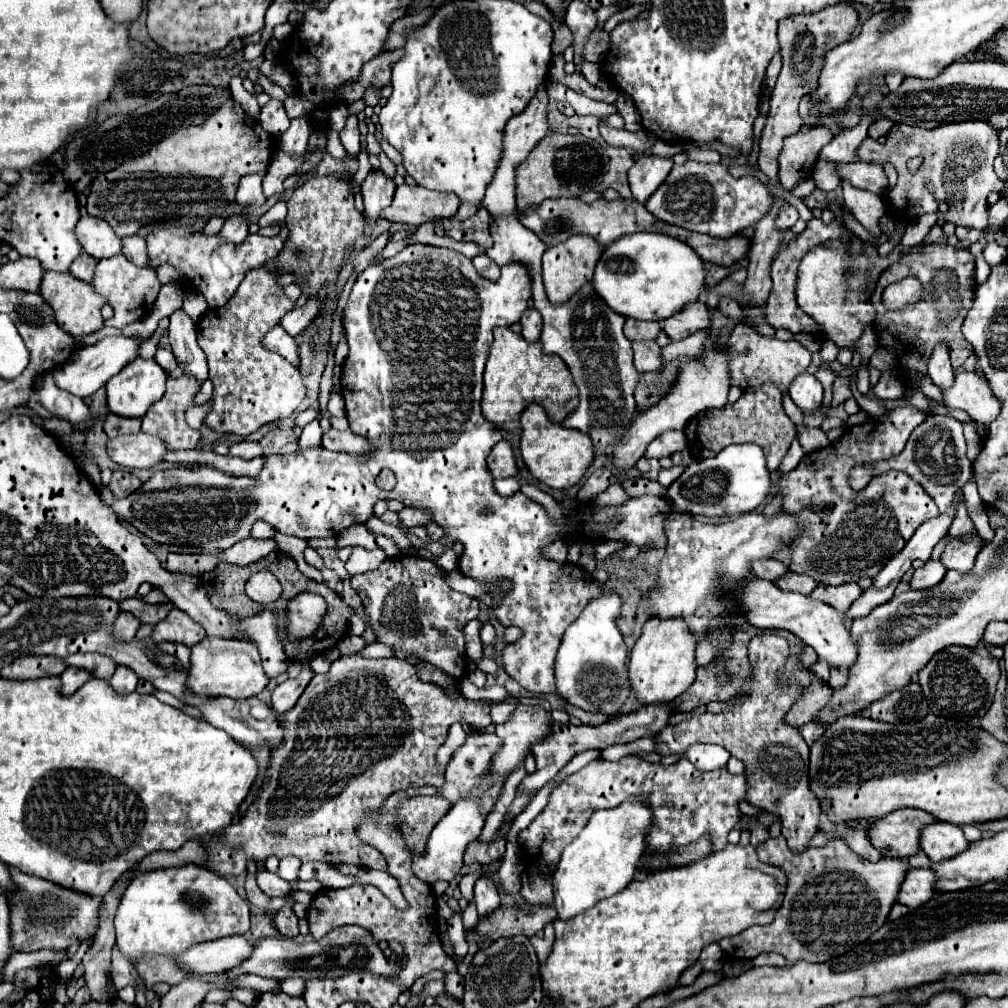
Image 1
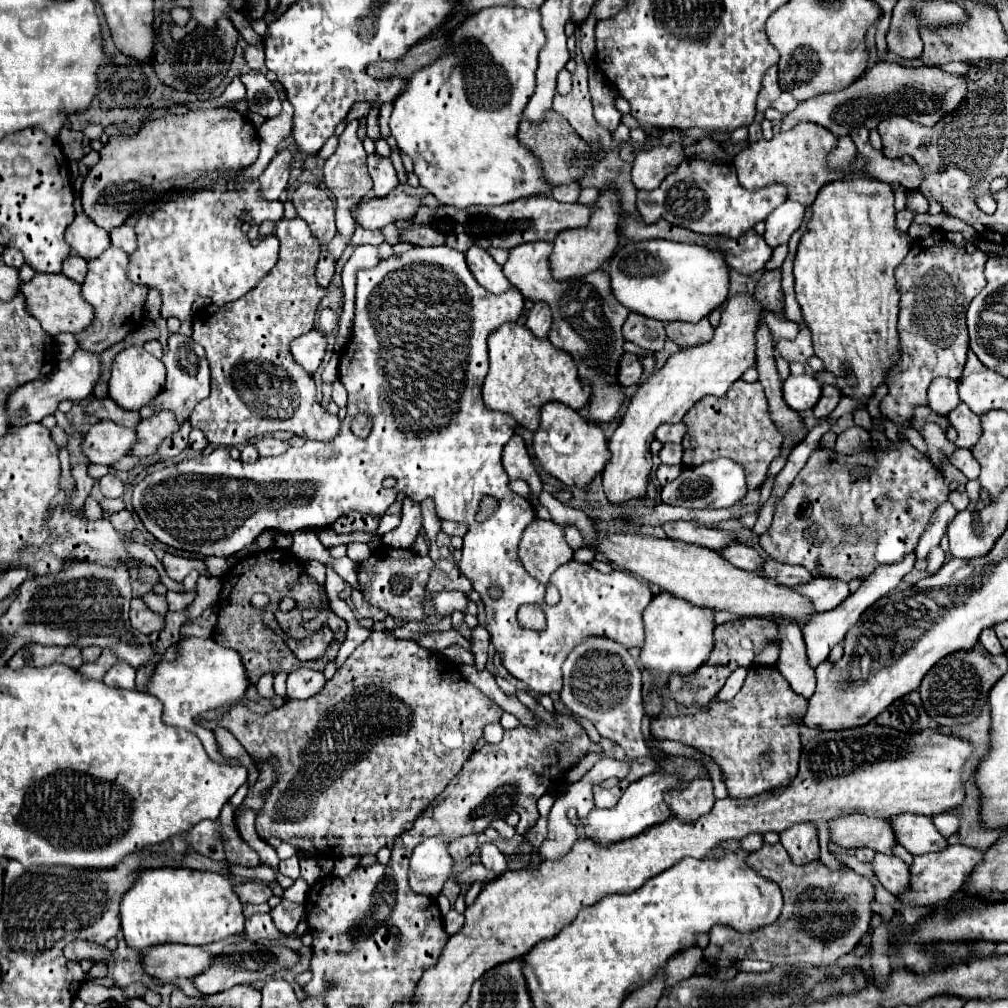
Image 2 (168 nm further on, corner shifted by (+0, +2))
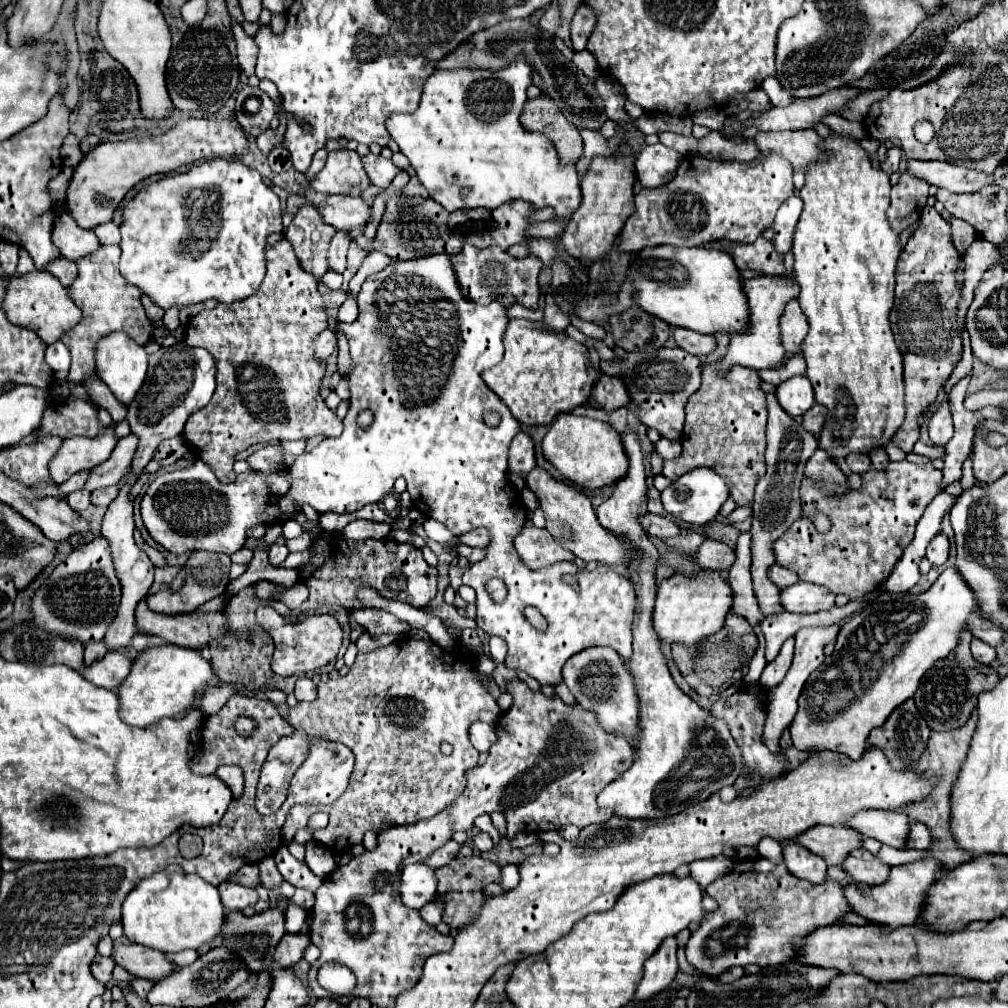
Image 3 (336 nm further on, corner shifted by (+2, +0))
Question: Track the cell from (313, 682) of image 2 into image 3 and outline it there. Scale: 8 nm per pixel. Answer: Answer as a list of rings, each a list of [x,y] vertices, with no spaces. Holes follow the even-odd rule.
[[[299,677],[295,683],[297,701],[313,701],[317,697],[317,685],[309,677]]]

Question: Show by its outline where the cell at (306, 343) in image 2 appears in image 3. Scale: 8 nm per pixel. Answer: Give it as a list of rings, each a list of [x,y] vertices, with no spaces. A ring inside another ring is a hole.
[[[325,329],[317,339],[315,339],[315,355],[325,361],[333,351],[337,349],[337,335],[331,329]]]

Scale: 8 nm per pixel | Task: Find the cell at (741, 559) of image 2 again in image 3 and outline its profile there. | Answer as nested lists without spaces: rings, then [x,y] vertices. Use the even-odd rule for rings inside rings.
[[[705,539],[699,549],[693,553],[693,561],[701,567],[701,569],[721,569],[723,573],[729,571],[729,567],[735,561],[735,551],[729,549],[725,543],[721,541],[713,541],[713,539]]]

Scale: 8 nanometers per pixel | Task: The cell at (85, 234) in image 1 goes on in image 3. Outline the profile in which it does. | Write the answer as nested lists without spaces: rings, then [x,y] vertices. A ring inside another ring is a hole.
[[[57,213],[53,221],[51,239],[55,247],[61,251],[65,259],[77,261],[79,257],[95,251],[99,247],[99,239],[93,231],[79,229],[75,221],[69,217],[69,213]]]

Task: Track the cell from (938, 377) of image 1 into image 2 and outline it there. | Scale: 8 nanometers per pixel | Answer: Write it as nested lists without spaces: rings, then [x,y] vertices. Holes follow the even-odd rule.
[[[937,377],[929,385],[929,407],[937,415],[947,415],[957,403],[961,403],[957,395],[957,381],[949,377]]]

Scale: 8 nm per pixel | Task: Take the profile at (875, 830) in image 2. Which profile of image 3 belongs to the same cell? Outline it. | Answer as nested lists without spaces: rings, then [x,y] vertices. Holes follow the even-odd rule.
[[[815,825],[807,833],[791,839],[791,843],[819,855],[827,865],[839,865],[851,849],[861,847],[861,833],[843,825]]]

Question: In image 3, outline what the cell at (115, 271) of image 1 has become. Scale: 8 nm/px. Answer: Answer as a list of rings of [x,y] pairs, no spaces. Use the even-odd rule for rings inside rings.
[[[101,245],[97,251],[81,257],[77,261],[79,275],[67,289],[71,301],[83,313],[79,325],[61,335],[61,341],[71,351],[69,379],[75,383],[83,383],[87,375],[95,373],[95,345],[105,333],[125,331],[139,345],[145,345],[153,335],[153,323],[147,319],[145,309],[141,305],[141,291],[135,285],[127,283],[125,277],[119,273],[119,255],[119,245]]]

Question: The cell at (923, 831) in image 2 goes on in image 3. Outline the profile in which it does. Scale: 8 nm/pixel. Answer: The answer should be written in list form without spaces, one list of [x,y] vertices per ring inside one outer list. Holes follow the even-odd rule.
[[[865,809],[865,811],[855,813],[855,817],[851,817],[845,825],[889,847],[905,849],[907,833],[909,833],[909,819],[901,811]]]

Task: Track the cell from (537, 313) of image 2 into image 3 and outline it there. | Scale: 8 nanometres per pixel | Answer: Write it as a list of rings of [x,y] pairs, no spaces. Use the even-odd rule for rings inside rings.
[[[547,297],[547,305],[545,305],[545,319],[543,319],[551,329],[559,329],[565,331],[565,327],[569,325],[569,315],[563,313],[559,309],[559,305],[553,301],[553,297]]]

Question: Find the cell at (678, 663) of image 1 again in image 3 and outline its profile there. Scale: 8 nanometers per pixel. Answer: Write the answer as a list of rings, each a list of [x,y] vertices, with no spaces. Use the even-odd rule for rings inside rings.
[[[701,571],[689,577],[683,573],[673,573],[659,585],[657,591],[657,603],[653,613],[655,631],[659,639],[667,645],[683,643],[687,647],[693,647],[703,637],[717,633],[723,627],[725,615],[729,613],[731,605],[733,591],[729,587],[729,581],[723,577],[723,571]]]

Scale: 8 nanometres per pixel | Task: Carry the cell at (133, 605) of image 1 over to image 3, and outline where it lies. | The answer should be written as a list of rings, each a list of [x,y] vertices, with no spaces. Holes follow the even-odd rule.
[[[195,551],[191,553],[191,557],[187,559],[187,575],[183,579],[183,587],[179,591],[171,591],[171,589],[163,589],[157,591],[153,595],[147,597],[147,605],[151,611],[157,613],[189,613],[197,607],[201,607],[203,603],[223,595],[227,591],[229,585],[229,567],[231,567],[231,559],[223,553],[209,553],[209,551]]]

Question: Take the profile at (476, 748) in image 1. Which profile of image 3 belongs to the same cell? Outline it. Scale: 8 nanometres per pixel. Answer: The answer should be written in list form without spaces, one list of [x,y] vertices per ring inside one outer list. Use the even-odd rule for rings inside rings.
[[[517,677],[507,681],[507,693],[513,697],[513,705],[503,711],[495,723],[497,741],[489,749],[489,757],[481,767],[475,767],[467,773],[467,789],[463,795],[447,807],[447,811],[435,815],[433,819],[419,821],[413,825],[401,825],[385,829],[377,835],[377,847],[373,851],[365,851],[359,857],[353,857],[347,865],[337,867],[331,875],[323,879],[323,885],[317,889],[315,905],[313,905],[313,925],[311,925],[311,941],[319,947],[321,957],[311,965],[309,971],[309,985],[313,989],[315,997],[329,997],[329,999],[353,999],[353,997],[365,997],[377,1007],[393,1007],[397,997],[405,993],[407,989],[413,989],[413,985],[423,975],[425,959],[449,951],[453,947],[453,939],[441,935],[435,927],[427,925],[419,911],[407,909],[399,901],[399,883],[397,875],[401,869],[409,863],[419,863],[425,857],[429,857],[435,849],[443,847],[455,831],[467,831],[473,827],[475,817],[483,813],[505,813],[507,823],[517,825],[517,831],[535,833],[535,831],[549,831],[549,829],[561,829],[565,825],[577,825],[587,827],[593,823],[605,823],[613,817],[611,809],[601,809],[597,805],[597,795],[603,787],[607,787],[615,777],[619,777],[623,771],[629,769],[633,763],[633,747],[627,741],[625,735],[607,733],[601,729],[597,715],[589,713],[579,707],[579,703],[565,705],[561,697],[547,697],[541,691],[531,691],[527,683],[519,681]],[[337,961],[347,965],[355,977],[357,977],[357,993],[349,993],[345,997],[327,993],[317,983],[317,971],[323,963]]]

